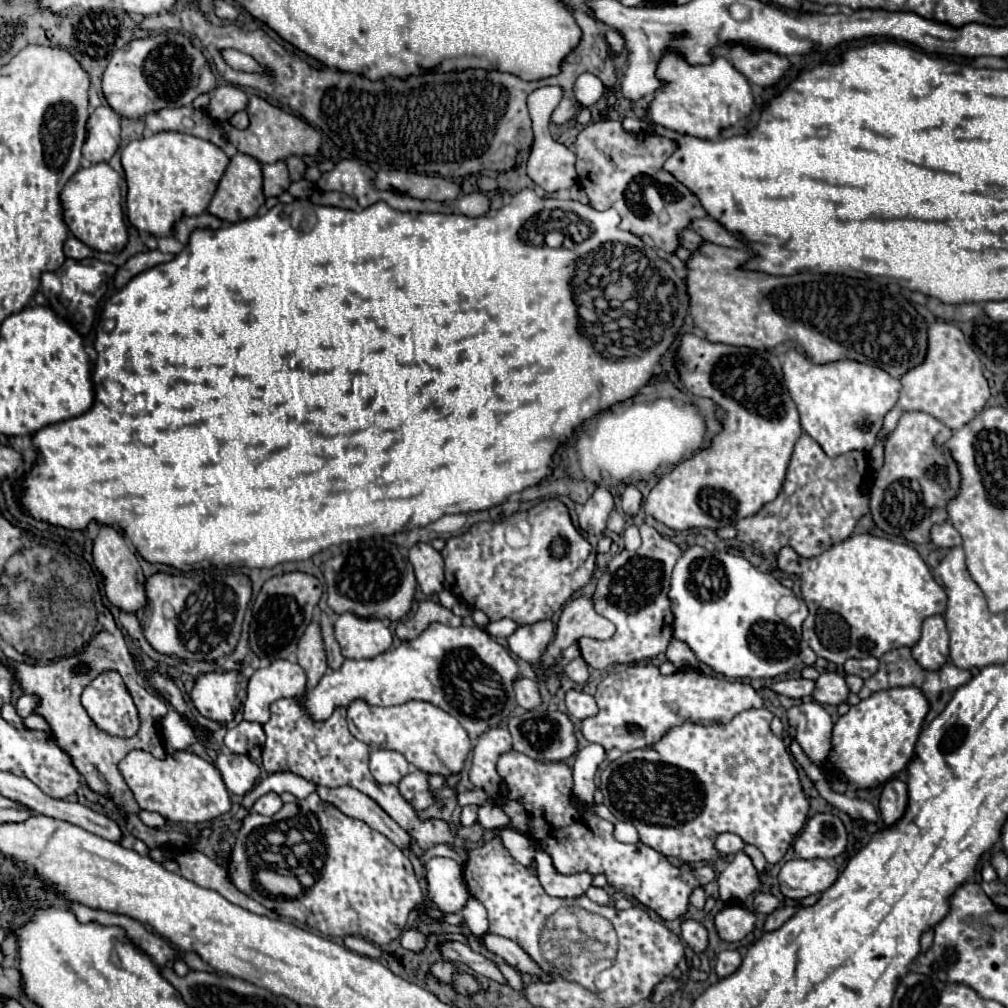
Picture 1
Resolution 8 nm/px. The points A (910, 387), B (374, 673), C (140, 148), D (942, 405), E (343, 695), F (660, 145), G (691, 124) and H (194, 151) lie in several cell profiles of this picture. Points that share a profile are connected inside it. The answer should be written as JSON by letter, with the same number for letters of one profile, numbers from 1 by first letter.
{"A":1,"B":2,"C":3,"D":1,"E":2,"F":4,"G":5,"H":3}

